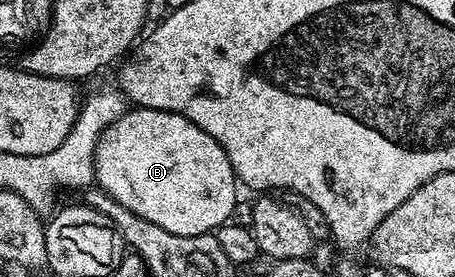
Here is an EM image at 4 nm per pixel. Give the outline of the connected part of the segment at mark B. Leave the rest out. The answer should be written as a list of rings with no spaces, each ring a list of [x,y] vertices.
[[[140,106],[127,110],[125,115],[120,116],[105,130],[97,145],[97,153],[94,158],[94,178],[97,186],[106,191],[108,197],[112,197],[120,205],[124,205],[124,209],[132,209],[132,213],[136,213],[136,217],[144,217],[148,221],[152,221],[152,225],[160,225],[160,229],[168,229],[168,233],[177,235],[208,235],[217,232],[223,223],[231,222],[233,215],[230,214],[233,213],[234,206],[238,203],[238,191],[240,192],[240,184],[234,176],[232,161],[228,161],[228,153],[224,153],[224,149],[220,149],[218,142],[213,137],[208,137],[208,133],[204,133],[204,129],[200,129],[200,125],[192,125],[192,121],[188,121],[188,117],[180,117],[176,113]]]

